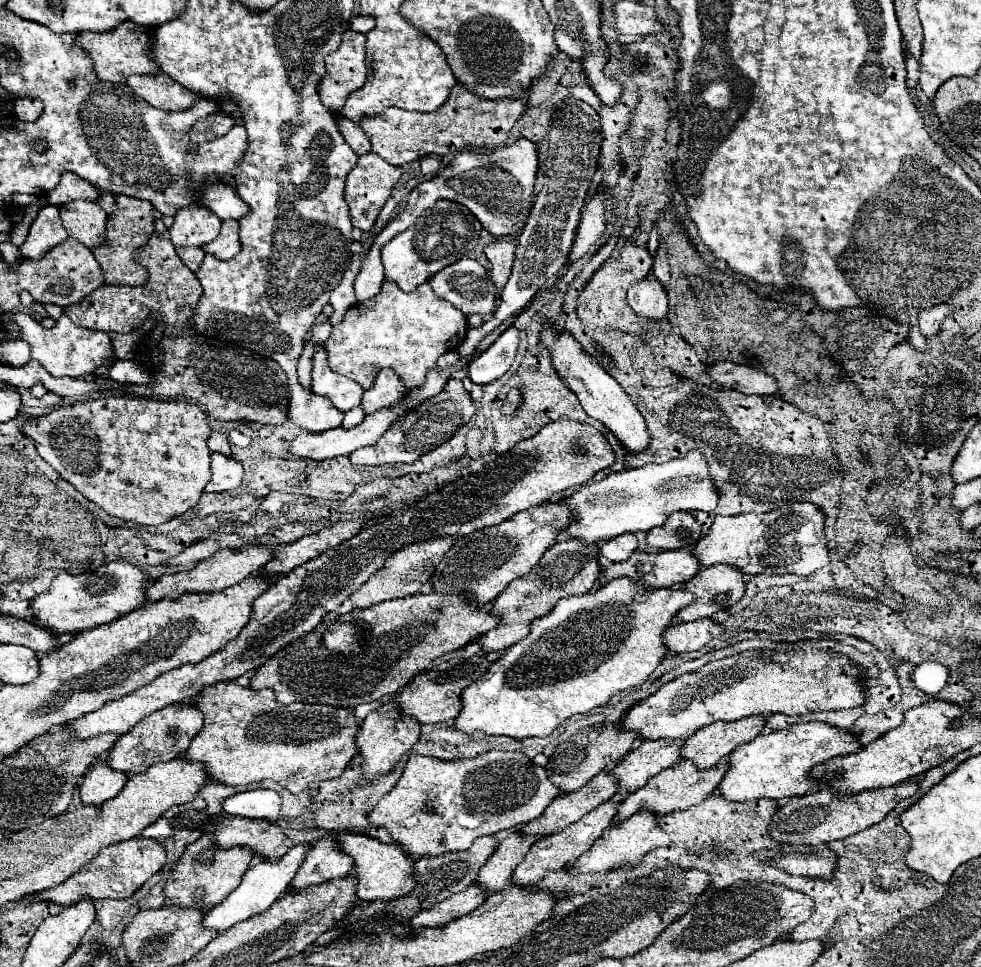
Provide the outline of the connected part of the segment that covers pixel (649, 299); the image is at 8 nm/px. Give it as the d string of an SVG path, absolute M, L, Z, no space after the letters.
M645 276L627 290L627 302L639 316L661 320L667 316L667 292L657 278Z

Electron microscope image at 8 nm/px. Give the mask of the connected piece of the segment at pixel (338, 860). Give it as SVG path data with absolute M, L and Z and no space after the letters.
M319 838L321 842L315 842L311 852L307 854L305 862L301 864L291 888L303 890L307 886L315 886L333 878L343 878L353 874L355 862L343 854L331 838Z

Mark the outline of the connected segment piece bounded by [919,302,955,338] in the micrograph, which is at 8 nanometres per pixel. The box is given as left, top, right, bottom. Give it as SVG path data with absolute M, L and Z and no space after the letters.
M947 302L937 304L937 306L933 306L933 308L927 308L927 310L921 310L921 312L919 312L919 330L921 330L921 334L923 334L925 338L937 334L941 322L943 322L949 314L953 314L953 312L955 312L955 306L953 306L953 304L947 304Z

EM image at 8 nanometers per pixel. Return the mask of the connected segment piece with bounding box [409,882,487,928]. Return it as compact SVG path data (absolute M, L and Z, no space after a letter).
M473 882L467 890L463 890L459 894L453 894L447 900L443 900L443 902L435 904L435 906L415 914L409 924L413 928L439 926L439 924L461 918L463 914L475 910L479 904L483 904L483 900L487 900L487 894L483 894L483 886L475 886L475 882Z

